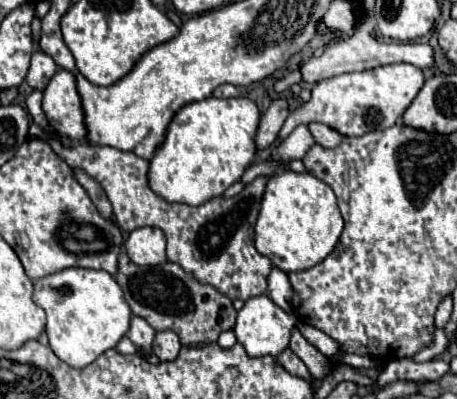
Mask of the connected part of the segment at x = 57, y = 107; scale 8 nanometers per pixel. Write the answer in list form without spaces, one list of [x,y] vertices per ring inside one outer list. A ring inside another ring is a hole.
[[[57,70],[43,90],[43,112],[49,124],[69,140],[85,140],[87,126],[77,92],[77,80],[69,70]]]

